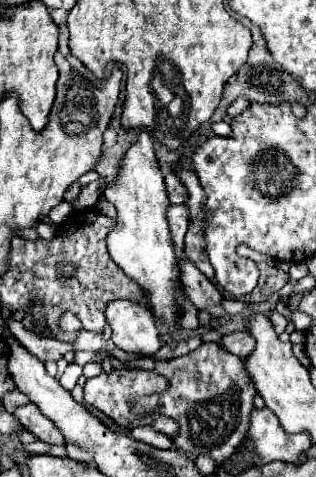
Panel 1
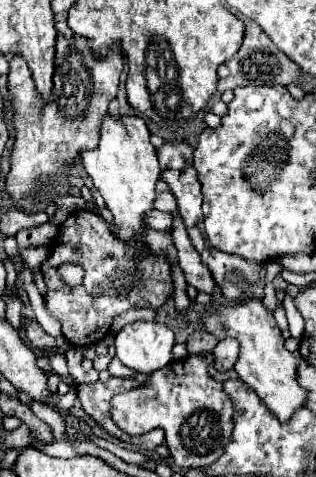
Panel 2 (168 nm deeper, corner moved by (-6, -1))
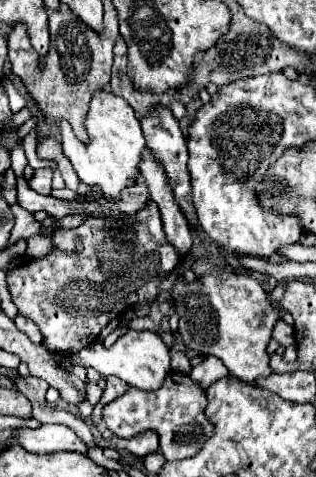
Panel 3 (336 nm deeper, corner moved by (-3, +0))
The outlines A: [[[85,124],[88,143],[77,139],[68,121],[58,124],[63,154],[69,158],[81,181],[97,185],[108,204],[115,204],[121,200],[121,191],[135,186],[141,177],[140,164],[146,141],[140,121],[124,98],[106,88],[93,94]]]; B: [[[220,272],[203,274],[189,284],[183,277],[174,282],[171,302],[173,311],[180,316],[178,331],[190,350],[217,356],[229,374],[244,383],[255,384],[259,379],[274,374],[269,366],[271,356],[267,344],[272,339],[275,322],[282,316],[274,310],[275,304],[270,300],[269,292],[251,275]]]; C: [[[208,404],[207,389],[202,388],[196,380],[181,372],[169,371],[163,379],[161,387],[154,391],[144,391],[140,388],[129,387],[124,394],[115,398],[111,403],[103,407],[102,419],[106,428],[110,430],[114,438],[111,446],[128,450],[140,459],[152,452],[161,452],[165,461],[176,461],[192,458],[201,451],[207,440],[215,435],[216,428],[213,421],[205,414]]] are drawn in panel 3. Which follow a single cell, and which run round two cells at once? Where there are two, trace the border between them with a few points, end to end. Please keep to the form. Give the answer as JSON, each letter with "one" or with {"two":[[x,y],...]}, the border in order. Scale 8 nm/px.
{"A":"one","B":"one","C":{"two":[[114,436],[129,438],[141,431],[153,430],[158,438],[158,451]]}}

